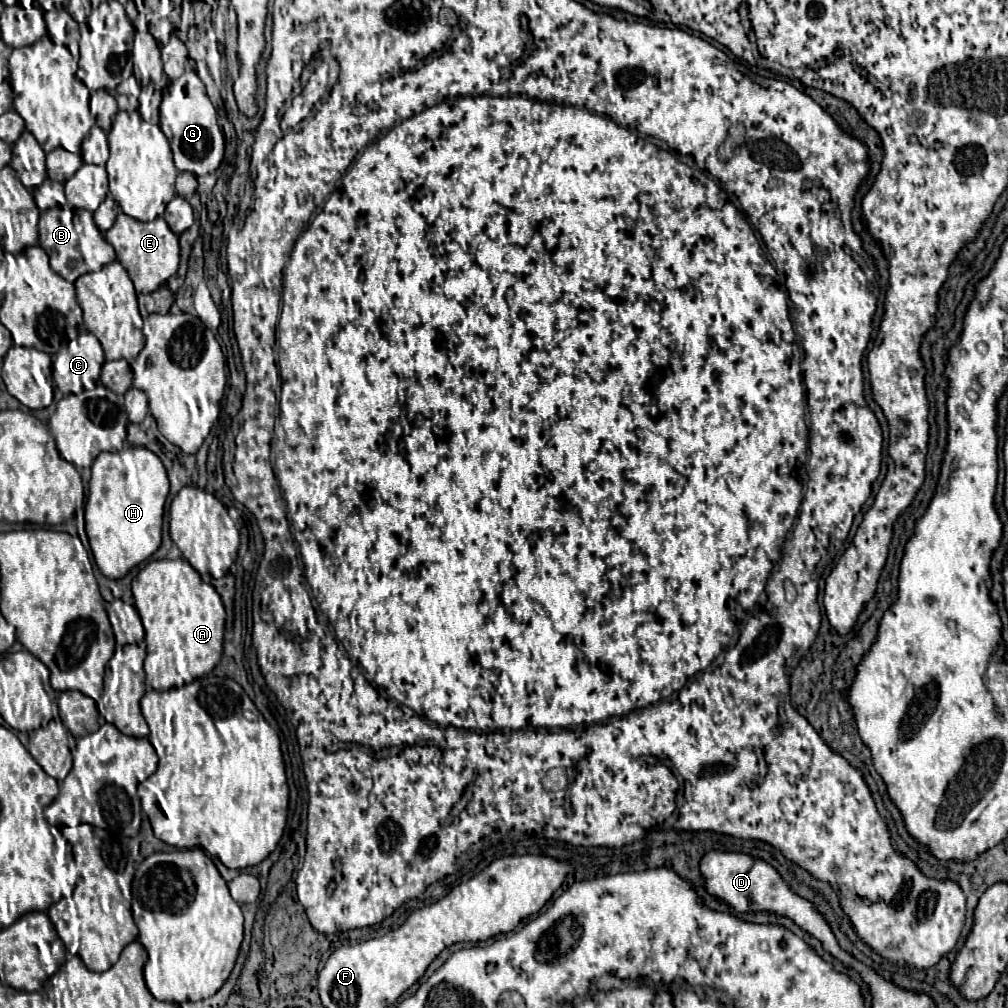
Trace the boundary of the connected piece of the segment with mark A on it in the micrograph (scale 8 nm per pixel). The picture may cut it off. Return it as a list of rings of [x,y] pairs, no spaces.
[[[153,560],[133,578],[135,608],[139,608],[145,630],[145,680],[155,690],[171,690],[205,676],[215,668],[223,654],[225,608],[211,584],[205,584],[187,560]]]

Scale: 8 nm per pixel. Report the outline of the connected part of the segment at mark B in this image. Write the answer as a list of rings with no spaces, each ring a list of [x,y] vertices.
[[[51,208],[51,210],[40,211],[38,233],[38,244],[47,252],[51,260],[51,268],[67,282],[75,282],[79,276],[87,272],[97,272],[105,264],[115,260],[113,246],[105,240],[103,232],[97,230],[93,222],[93,214],[87,210]]]

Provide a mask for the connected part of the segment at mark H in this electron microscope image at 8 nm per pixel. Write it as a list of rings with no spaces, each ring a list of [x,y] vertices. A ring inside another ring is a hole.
[[[129,446],[121,452],[103,452],[93,462],[89,480],[89,496],[85,504],[85,528],[93,558],[107,578],[123,578],[133,566],[147,560],[161,546],[161,522],[165,500],[169,494],[169,480],[161,460],[147,448]]]

